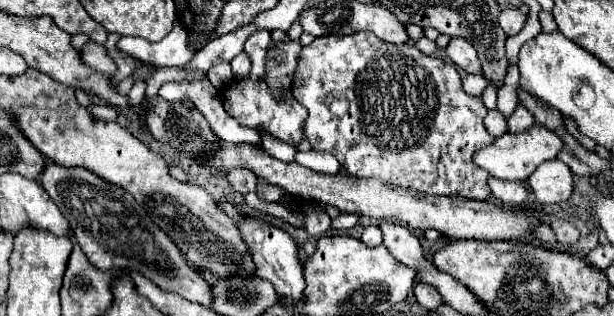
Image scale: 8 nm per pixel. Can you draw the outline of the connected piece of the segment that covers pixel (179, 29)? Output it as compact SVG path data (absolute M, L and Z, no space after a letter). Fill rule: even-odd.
M175 20L171 34L165 36L161 42L123 36L119 38L117 48L141 62L163 68L163 66L183 66L193 58L195 52L189 50L185 42L187 42L187 30L179 20Z

